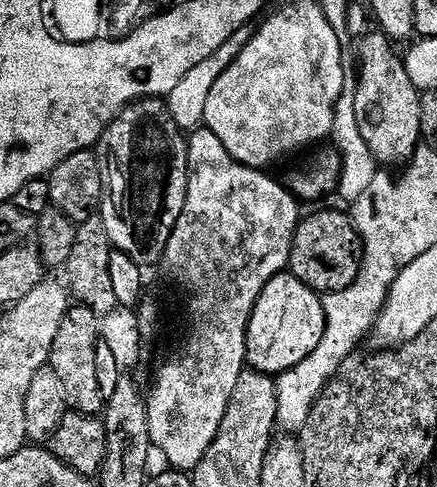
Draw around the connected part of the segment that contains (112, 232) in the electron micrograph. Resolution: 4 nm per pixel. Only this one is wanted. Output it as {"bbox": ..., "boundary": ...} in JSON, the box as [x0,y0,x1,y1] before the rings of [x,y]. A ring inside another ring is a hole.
{"bbox":[95,97,189,265],"boundary":[[[142,97],[125,106],[107,128],[95,146],[101,163],[101,188],[99,215],[114,250],[127,255],[136,265],[162,264],[171,231],[185,206],[189,186],[189,143],[186,134],[171,119],[168,104],[155,97]]]}

